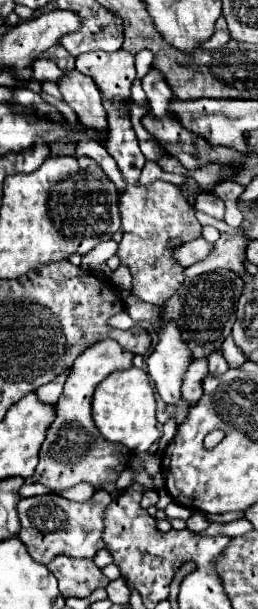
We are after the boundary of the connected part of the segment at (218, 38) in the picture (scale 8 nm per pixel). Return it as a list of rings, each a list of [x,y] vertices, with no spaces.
[[[219,16],[217,18],[217,24],[215,24],[215,32],[209,40],[205,40],[205,44],[201,44],[201,48],[205,50],[211,50],[211,48],[219,48],[223,44],[229,42],[229,32],[227,32],[227,24],[225,24],[225,16]]]

